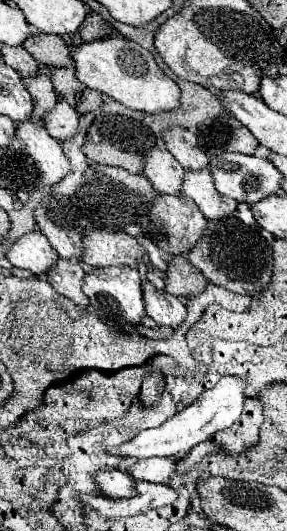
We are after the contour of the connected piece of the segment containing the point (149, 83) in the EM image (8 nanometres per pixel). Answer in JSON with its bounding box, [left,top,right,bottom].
[71,38,181,114]

